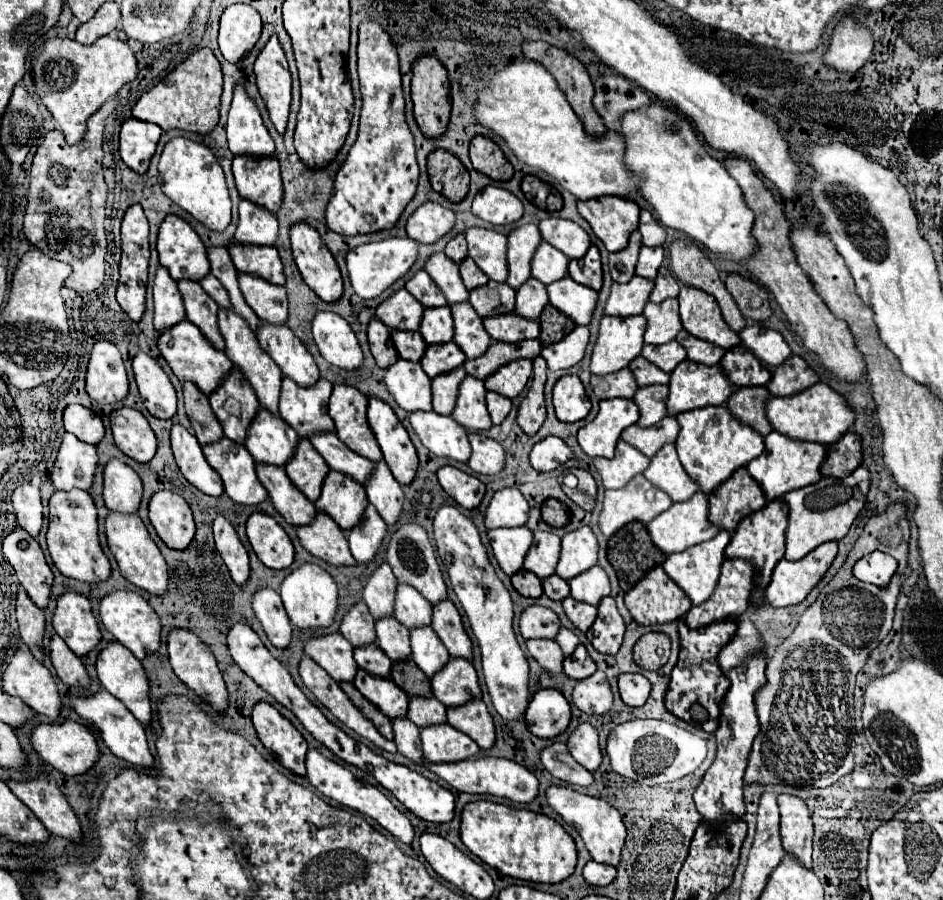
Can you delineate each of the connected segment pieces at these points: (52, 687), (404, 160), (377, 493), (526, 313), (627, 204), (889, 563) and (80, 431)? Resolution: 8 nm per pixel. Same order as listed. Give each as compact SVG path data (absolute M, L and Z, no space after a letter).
M21 645L3 673L3 691L21 697L35 713L47 715L51 721L59 715L59 691L49 669L39 663L27 645Z
M365 19L359 25L357 53L363 95L359 135L337 171L333 195L325 211L327 227L343 235L373 233L393 227L405 205L415 195L419 179L415 141L405 121L399 57L389 33L385 33L377 21Z
M383 459L375 463L375 467L365 483L365 491L367 491L369 503L375 505L377 513L387 523L395 523L401 513L401 507L403 507L403 491Z
M529 277L519 289L517 289L517 301L515 301L515 313L527 319L537 319L543 311L543 307L549 303L545 285L533 277Z
M597 197L579 201L577 209L595 235L605 243L607 251L625 249L629 235L637 229L639 205L629 199Z
M871 553L857 561L855 571L859 571L861 581L869 581L875 583L877 587L885 587L895 573L895 559L885 553Z
M67 405L63 411L63 419L65 419L65 429L73 433L77 439L93 445L97 445L103 439L105 433L103 421L95 411L83 405Z

